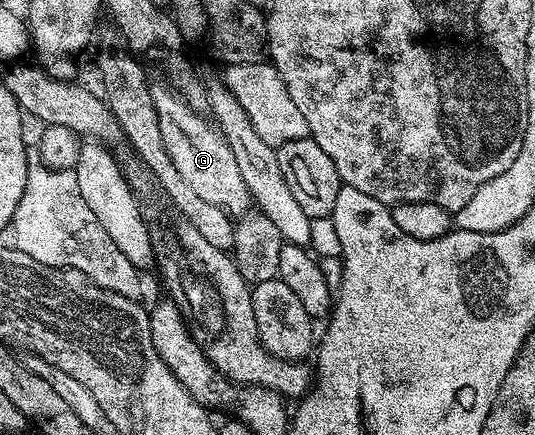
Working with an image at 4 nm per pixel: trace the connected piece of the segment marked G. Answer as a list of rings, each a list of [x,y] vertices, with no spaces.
[[[151,83],[148,95],[154,103],[160,138],[164,138],[164,150],[168,150],[168,158],[180,172],[180,178],[192,186],[192,194],[234,218],[249,211],[252,208],[250,191],[248,186],[244,186],[240,166],[236,166],[236,158],[217,127],[201,113],[194,112],[169,83]]]

